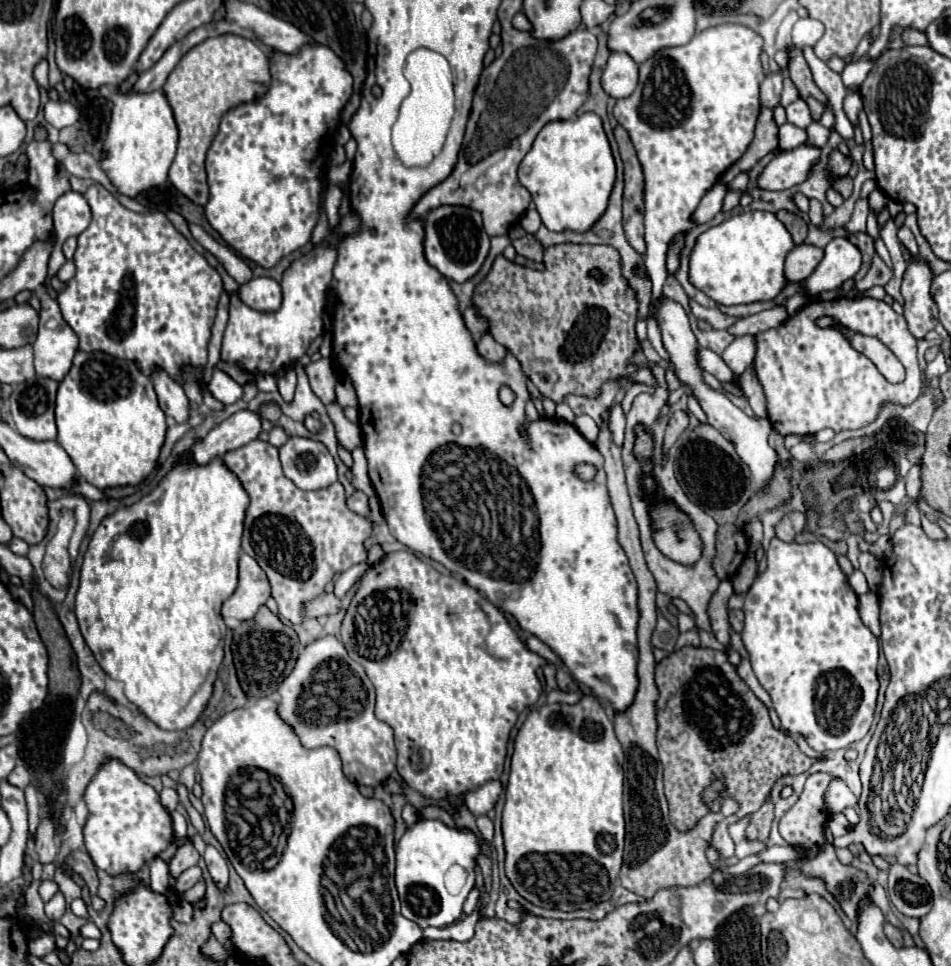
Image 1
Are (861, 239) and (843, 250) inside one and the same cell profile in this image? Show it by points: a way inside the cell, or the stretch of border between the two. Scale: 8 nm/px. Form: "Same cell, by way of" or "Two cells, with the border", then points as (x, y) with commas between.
Two cells, with the border (851, 239), (852, 244), (855, 245), (857, 249), (859, 249), (862, 255), (862, 265), (860, 268), (859, 275)

